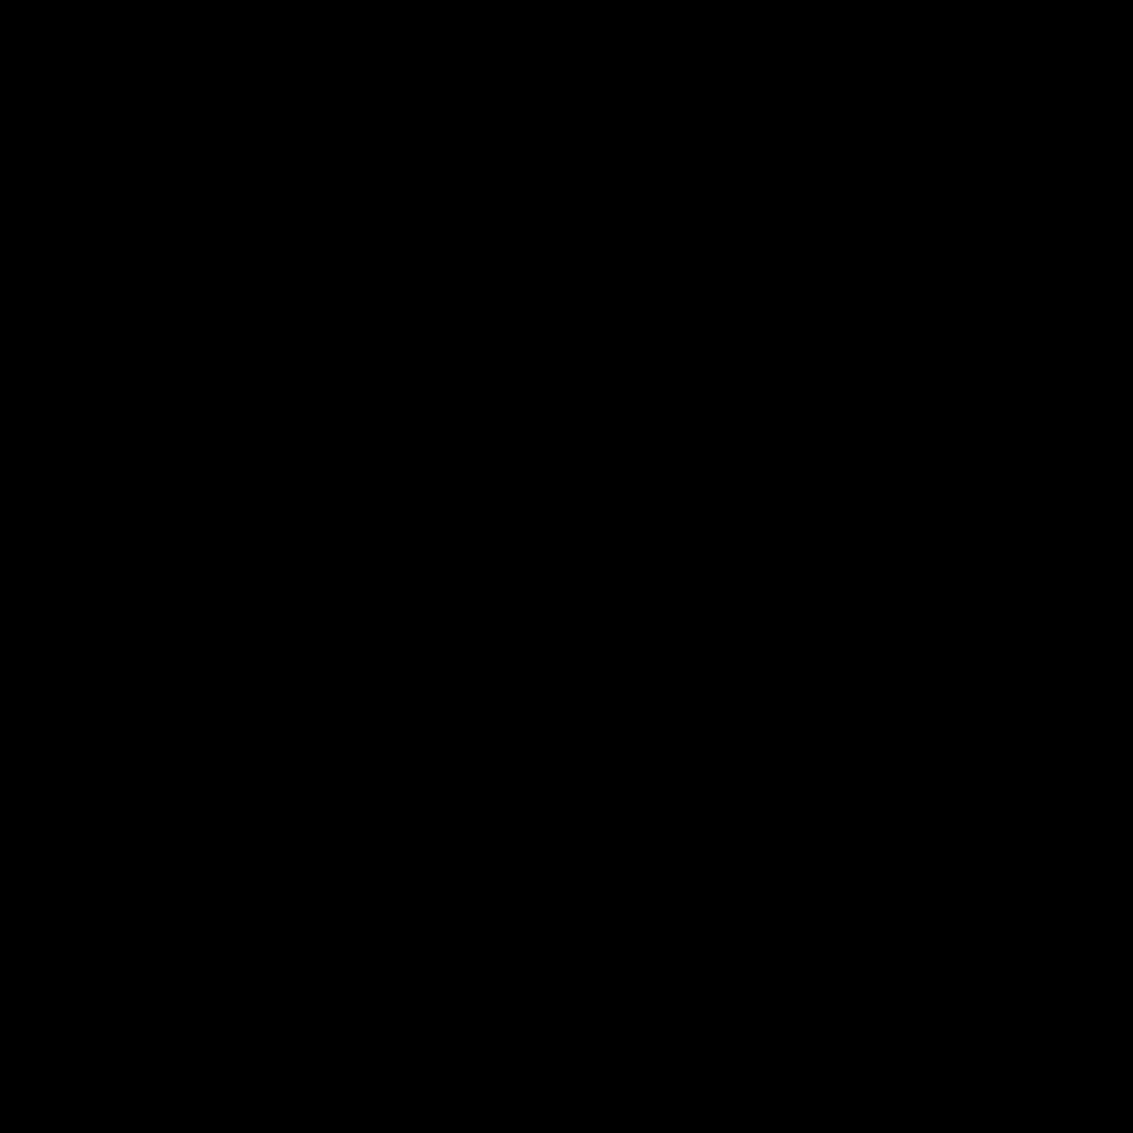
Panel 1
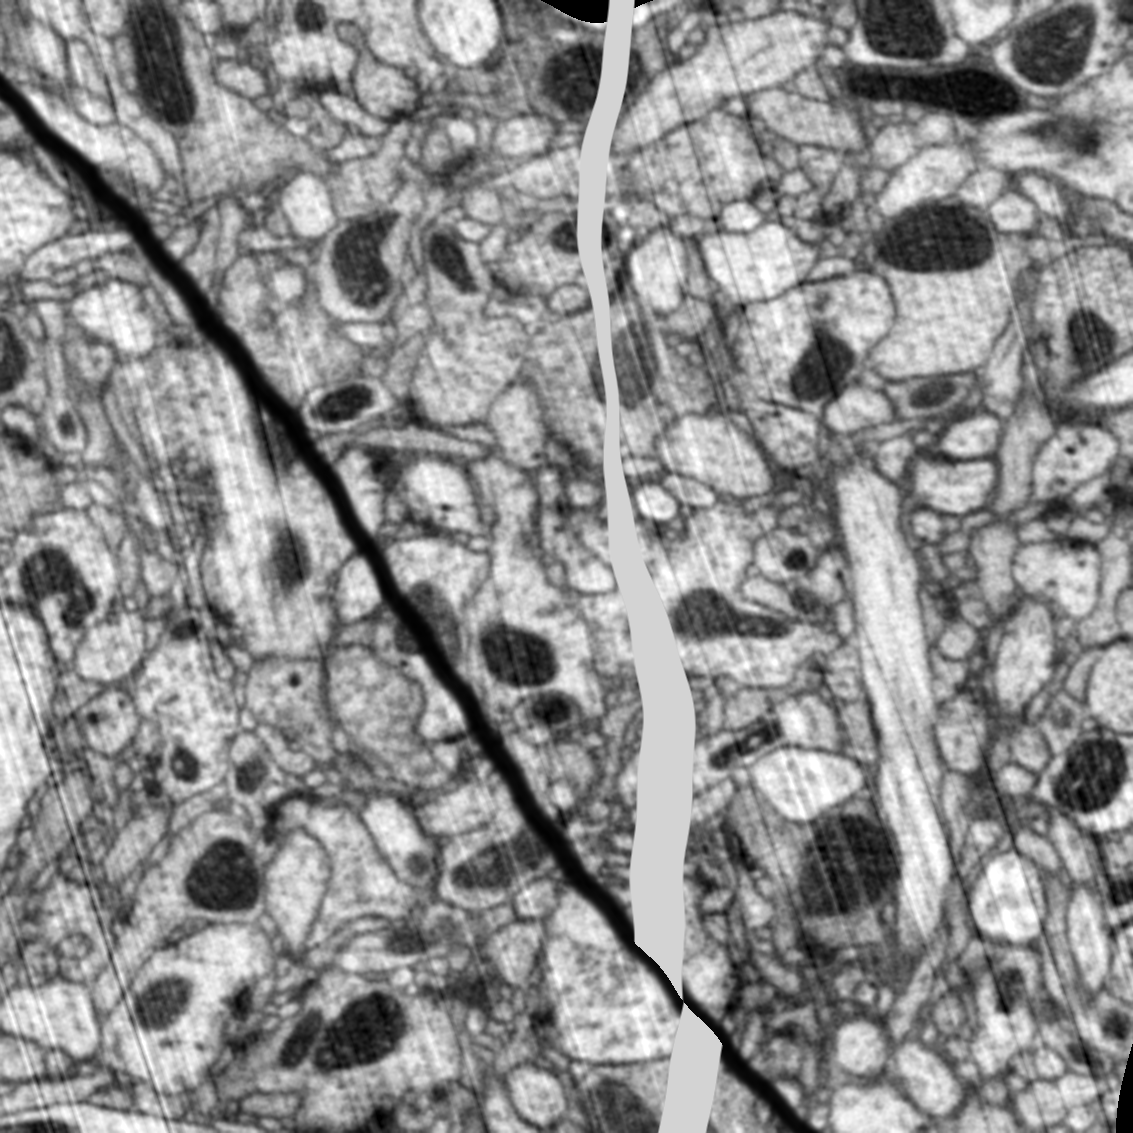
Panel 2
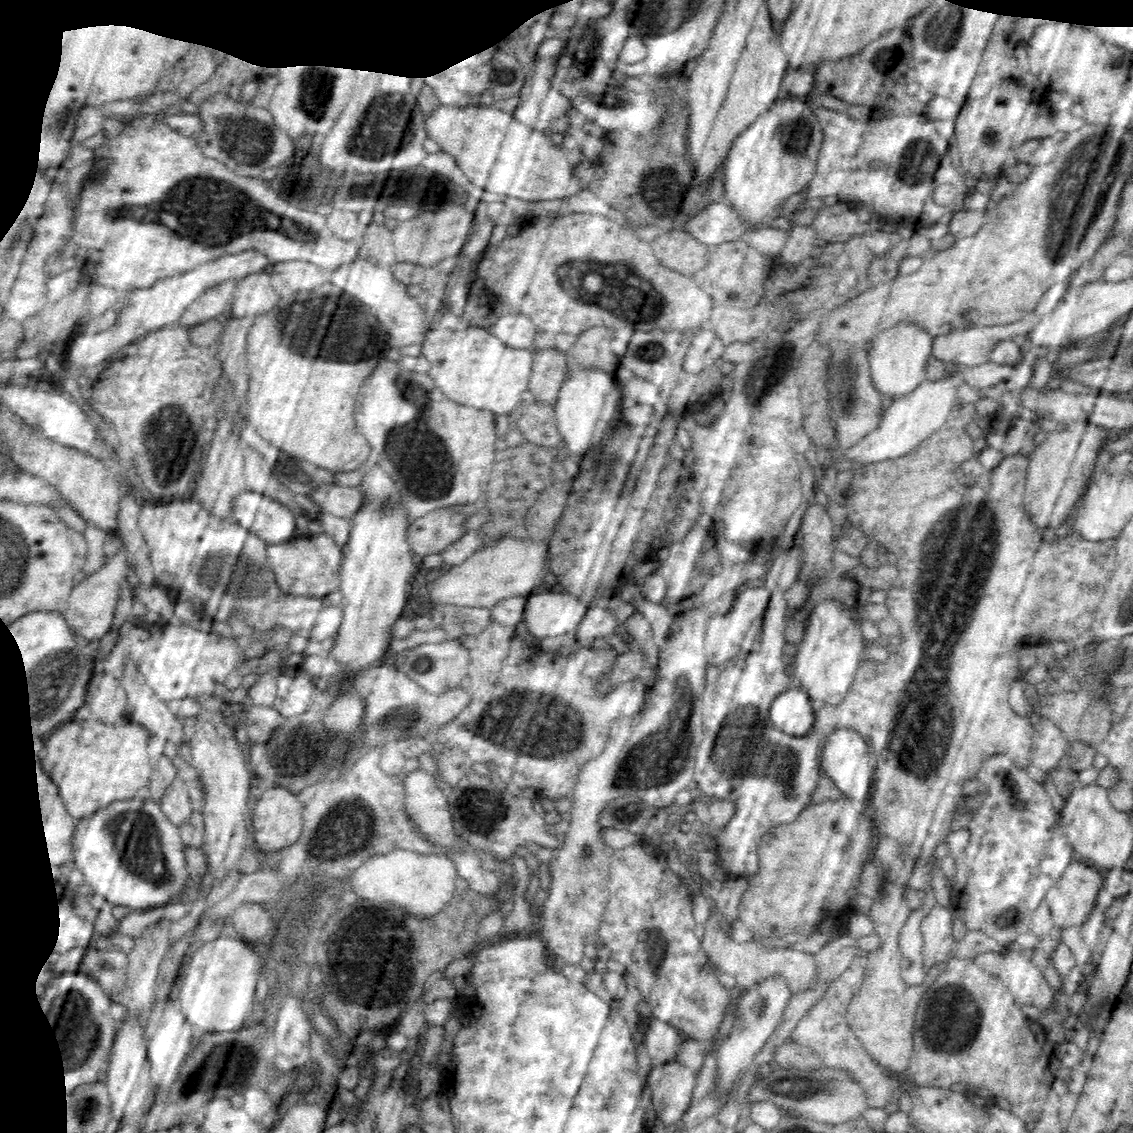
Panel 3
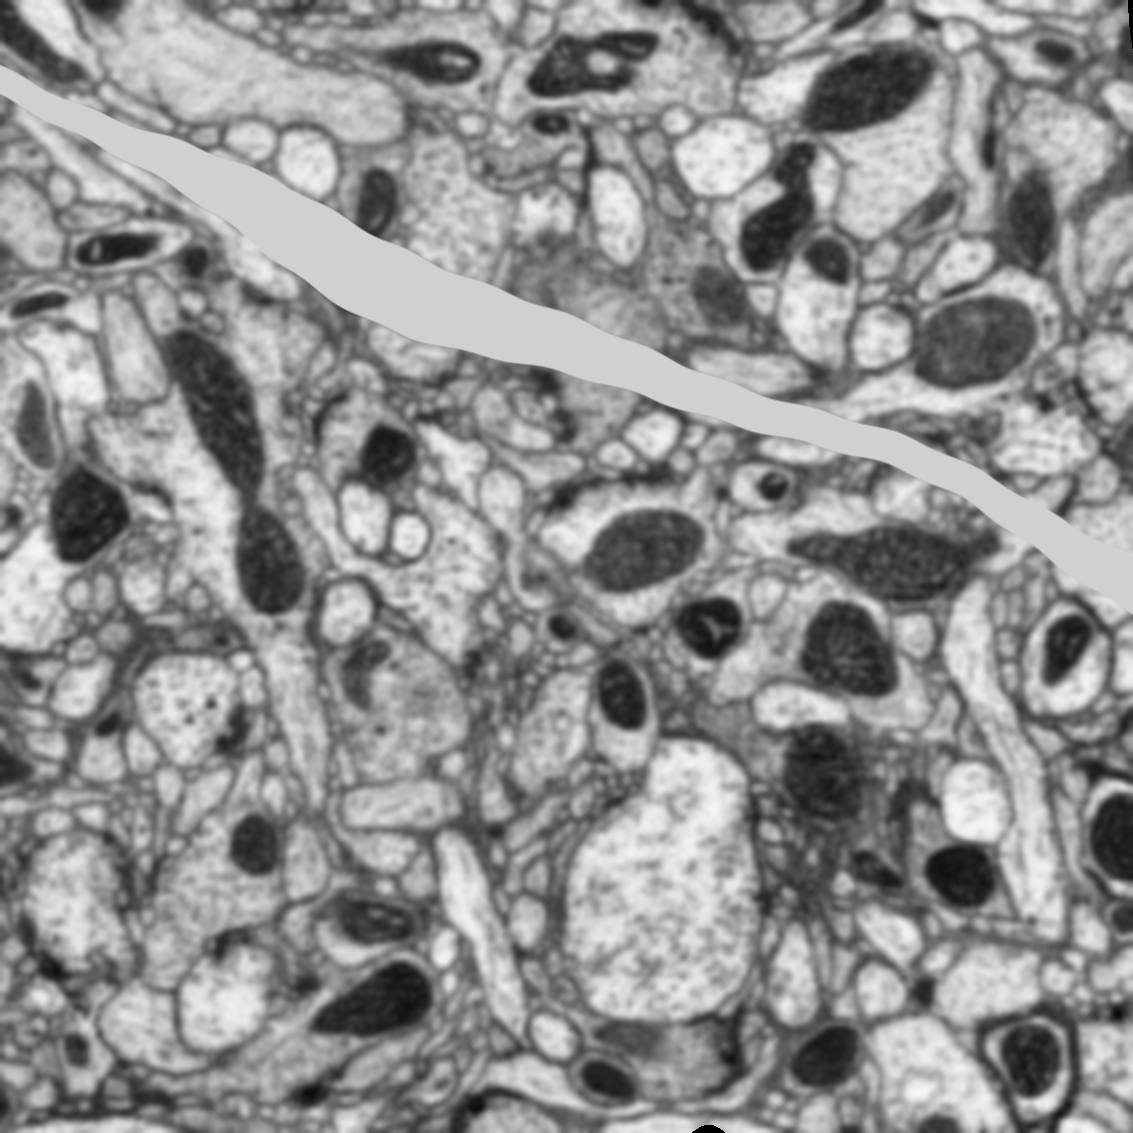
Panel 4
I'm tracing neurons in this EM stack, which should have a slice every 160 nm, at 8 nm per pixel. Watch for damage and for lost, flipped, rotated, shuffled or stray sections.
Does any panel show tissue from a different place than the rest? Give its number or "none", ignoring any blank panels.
none

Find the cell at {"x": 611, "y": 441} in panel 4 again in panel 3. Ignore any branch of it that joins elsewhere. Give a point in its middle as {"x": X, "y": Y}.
{"x": 599, "y": 622}

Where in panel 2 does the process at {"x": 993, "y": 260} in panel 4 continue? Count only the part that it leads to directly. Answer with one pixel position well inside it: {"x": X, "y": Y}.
{"x": 976, "y": 438}

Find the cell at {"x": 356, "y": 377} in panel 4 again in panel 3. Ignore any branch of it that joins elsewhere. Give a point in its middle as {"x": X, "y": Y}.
{"x": 744, "y": 759}

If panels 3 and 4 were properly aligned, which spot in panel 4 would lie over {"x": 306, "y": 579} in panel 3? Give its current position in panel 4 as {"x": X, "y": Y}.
{"x": 894, "y": 352}

